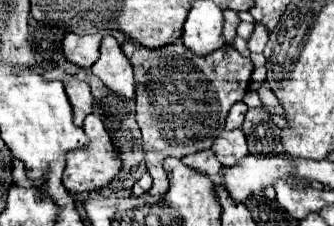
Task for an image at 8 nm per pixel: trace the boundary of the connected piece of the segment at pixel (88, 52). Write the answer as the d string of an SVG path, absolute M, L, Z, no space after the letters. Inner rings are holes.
M100 30L96 34L86 34L86 36L78 36L78 34L68 34L62 42L62 50L64 50L64 58L80 68L90 68L96 60L98 60L98 46L100 40L104 36L116 36L118 42L122 44L126 36L122 36L118 30Z

